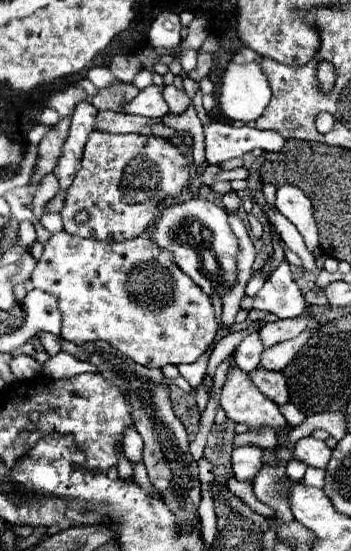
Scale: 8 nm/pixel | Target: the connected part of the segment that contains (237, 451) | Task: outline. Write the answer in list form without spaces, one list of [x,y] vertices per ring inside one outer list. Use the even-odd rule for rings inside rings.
[[[239,446],[233,448],[233,472],[237,480],[253,480],[263,466],[263,448]]]

